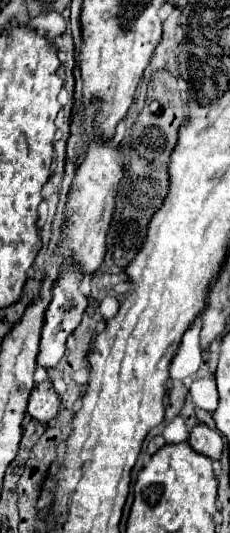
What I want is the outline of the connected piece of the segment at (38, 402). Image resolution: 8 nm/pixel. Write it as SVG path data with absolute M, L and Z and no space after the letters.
M44 380L40 384L34 386L32 394L30 394L30 402L28 402L28 414L42 422L42 424L48 424L56 414L58 414L58 408L60 408L60 398L52 386L50 380Z

